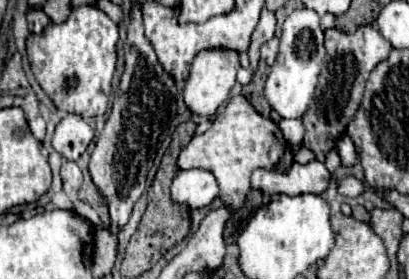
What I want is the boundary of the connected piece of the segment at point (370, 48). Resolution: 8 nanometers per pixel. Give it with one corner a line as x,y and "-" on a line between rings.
371,24
359,26
353,34
345,34
337,28
325,30
325,48
327,48
327,68
323,70
319,78
319,86
315,92
315,106
317,106
317,116
325,120
331,138
339,138
351,118
355,116
359,102
363,98
365,82
369,78
369,72
389,56
391,44
379,34
379,30

